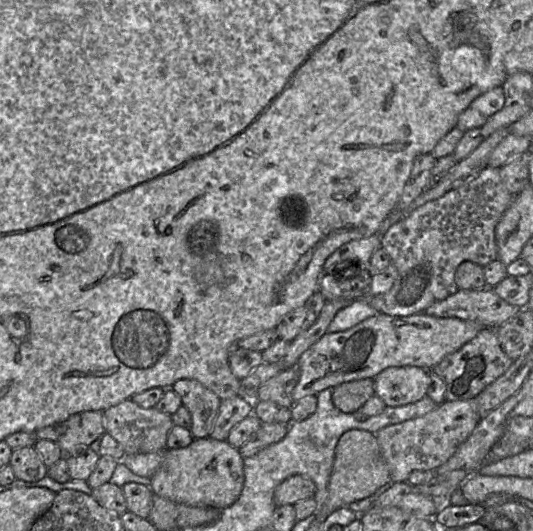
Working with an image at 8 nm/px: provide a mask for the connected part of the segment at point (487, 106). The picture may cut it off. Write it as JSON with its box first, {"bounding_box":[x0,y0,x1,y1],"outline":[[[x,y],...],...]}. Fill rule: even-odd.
{"bounding_box":[456,86,505,132],"outline":[[[503,86],[481,94],[459,115],[456,127],[464,132],[481,128],[489,117],[504,107],[505,99]]]}

